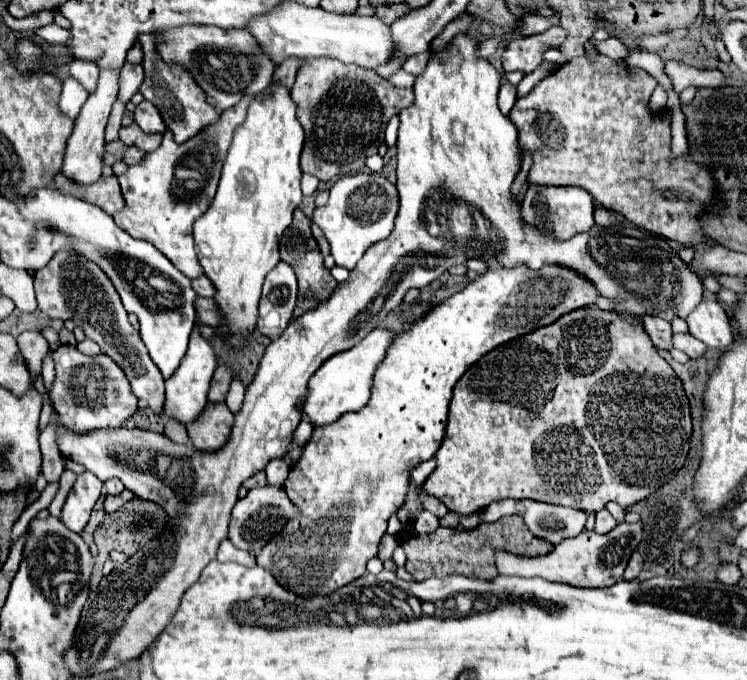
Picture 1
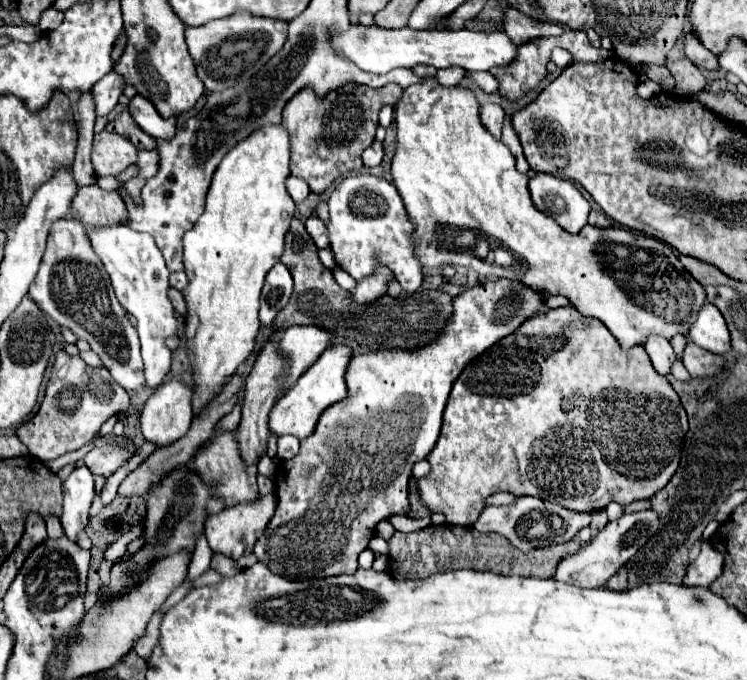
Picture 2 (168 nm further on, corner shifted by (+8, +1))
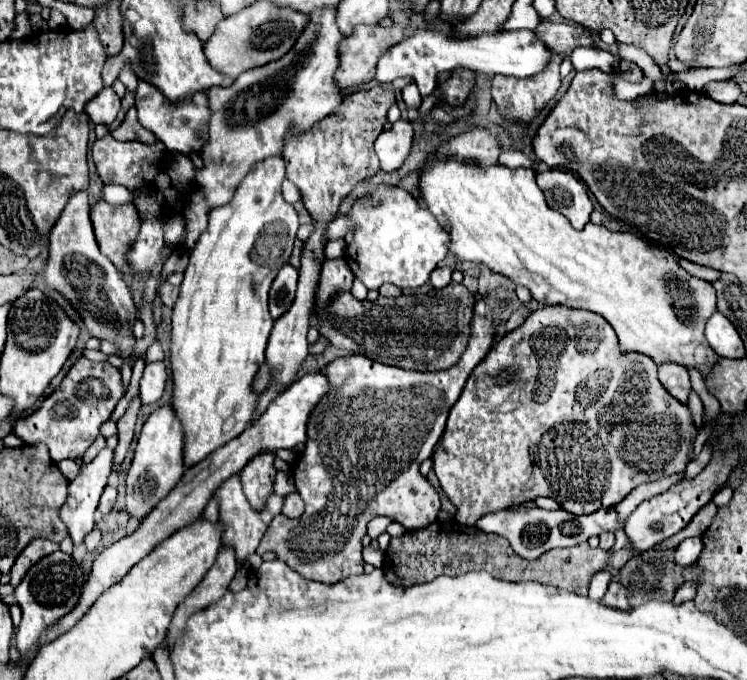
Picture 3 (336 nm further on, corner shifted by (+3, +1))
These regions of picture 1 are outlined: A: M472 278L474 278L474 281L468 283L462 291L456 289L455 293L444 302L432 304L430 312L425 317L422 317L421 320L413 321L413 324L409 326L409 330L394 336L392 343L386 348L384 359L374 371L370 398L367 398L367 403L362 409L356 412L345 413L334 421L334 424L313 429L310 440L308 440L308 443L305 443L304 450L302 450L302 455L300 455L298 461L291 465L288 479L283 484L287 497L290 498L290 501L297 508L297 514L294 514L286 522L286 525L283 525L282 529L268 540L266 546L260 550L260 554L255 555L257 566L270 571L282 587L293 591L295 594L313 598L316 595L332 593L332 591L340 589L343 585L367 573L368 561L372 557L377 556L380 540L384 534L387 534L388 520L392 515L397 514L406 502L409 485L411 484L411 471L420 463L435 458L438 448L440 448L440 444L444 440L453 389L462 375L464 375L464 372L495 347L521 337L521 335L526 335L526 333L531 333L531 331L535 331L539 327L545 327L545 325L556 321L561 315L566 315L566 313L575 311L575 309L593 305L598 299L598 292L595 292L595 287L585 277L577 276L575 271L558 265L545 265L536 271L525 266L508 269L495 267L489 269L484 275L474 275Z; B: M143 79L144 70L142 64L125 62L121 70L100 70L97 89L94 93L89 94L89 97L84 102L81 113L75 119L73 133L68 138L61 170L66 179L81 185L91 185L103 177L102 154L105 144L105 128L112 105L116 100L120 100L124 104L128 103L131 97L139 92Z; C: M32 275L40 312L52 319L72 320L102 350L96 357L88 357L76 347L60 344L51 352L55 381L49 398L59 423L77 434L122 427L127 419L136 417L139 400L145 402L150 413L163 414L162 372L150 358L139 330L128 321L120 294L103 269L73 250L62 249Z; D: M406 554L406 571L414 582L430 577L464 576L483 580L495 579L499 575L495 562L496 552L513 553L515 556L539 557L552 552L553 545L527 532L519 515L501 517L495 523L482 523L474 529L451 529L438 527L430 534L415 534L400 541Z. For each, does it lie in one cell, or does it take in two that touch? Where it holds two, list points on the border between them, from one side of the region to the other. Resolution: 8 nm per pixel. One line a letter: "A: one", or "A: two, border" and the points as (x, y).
A: one
B: two, border (121, 70), (117, 81), (117, 99)
C: two, border (101, 354), (105, 354), (117, 364), (129, 383), (130, 391), (138, 400)
D: one

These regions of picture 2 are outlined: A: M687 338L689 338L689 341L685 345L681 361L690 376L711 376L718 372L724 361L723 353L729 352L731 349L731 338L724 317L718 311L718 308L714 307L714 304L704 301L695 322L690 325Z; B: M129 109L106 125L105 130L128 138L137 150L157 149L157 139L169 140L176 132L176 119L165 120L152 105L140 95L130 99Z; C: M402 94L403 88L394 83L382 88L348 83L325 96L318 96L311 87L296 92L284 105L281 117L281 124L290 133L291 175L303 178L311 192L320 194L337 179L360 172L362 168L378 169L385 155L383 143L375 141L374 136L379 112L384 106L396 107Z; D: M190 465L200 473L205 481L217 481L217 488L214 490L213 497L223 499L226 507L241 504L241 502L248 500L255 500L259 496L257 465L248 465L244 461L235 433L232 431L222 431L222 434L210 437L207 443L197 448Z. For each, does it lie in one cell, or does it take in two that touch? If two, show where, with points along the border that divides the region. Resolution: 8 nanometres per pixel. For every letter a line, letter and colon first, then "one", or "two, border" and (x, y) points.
A: two, border (689, 341), (693, 341), (712, 353), (722, 355)
B: two, border (128, 110), (133, 121), (156, 139)
C: two, border (374, 140), (360, 155), (363, 167)
D: one

